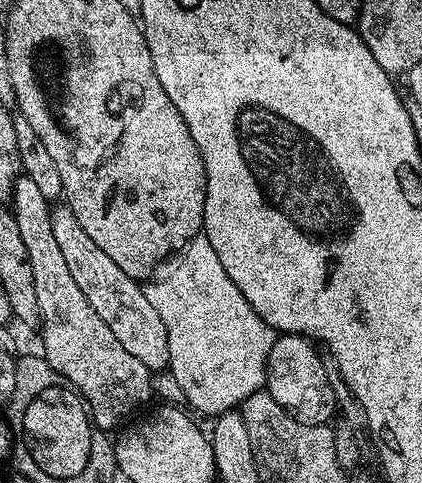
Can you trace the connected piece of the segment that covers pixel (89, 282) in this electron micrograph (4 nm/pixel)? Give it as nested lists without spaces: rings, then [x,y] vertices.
[[[65,205],[55,206],[50,212],[52,223],[52,234],[56,237],[56,245],[60,248],[60,254],[68,264],[68,270],[72,272],[72,278],[76,285],[80,285],[80,293],[100,313],[100,321],[112,329],[112,334],[116,336],[116,341],[124,345],[140,365],[144,365],[152,373],[158,371],[165,372],[170,366],[168,357],[168,333],[164,329],[164,321],[160,321],[160,313],[148,305],[148,297],[145,290],[140,286],[139,280],[128,277],[84,229],[80,229],[80,221],[76,221],[76,213]]]

